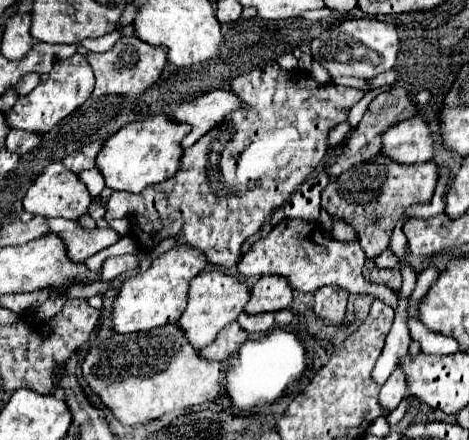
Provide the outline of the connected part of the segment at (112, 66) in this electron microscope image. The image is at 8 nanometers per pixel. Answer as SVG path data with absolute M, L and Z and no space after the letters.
M122 37L116 45L106 53L88 53L88 63L96 75L96 87L92 95L106 95L118 93L126 95L128 99L136 99L142 95L162 73L166 65L166 47L146 45L146 41L138 37Z

